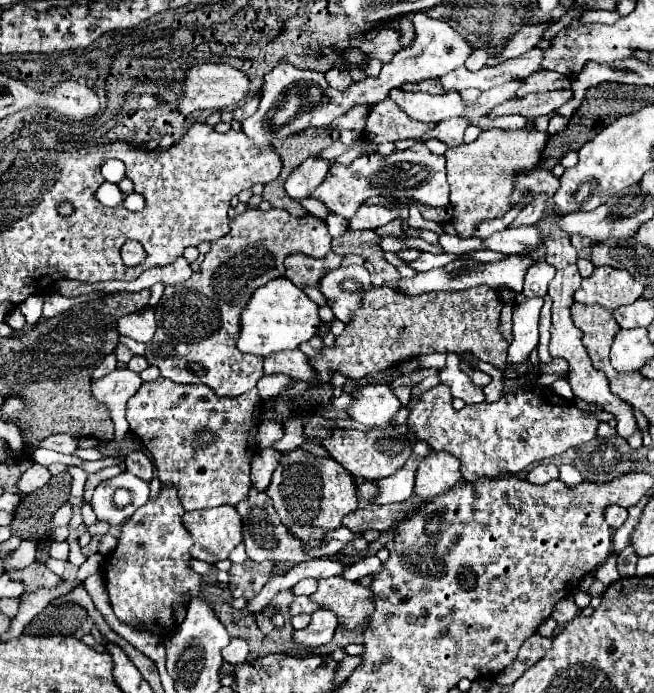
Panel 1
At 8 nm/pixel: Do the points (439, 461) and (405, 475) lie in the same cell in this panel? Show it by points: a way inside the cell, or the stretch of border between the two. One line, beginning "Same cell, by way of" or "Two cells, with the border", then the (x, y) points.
Two cells, with the border (415, 496), (414, 483), (417, 468), (419, 467), (419, 464), (422, 462), (422, 459), (426, 458), (431, 453), (432, 449)

